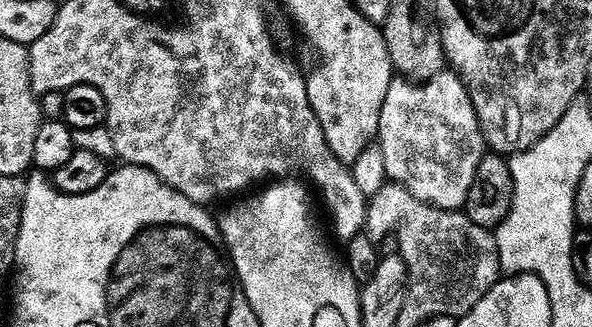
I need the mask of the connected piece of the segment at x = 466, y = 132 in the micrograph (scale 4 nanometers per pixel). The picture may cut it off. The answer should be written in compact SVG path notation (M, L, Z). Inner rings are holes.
M451 70L438 72L433 78L422 82L392 77L384 105L381 106L376 139L383 153L386 177L392 183L401 185L421 201L451 211L466 205L477 164L487 152L486 140L468 90L458 73Z

